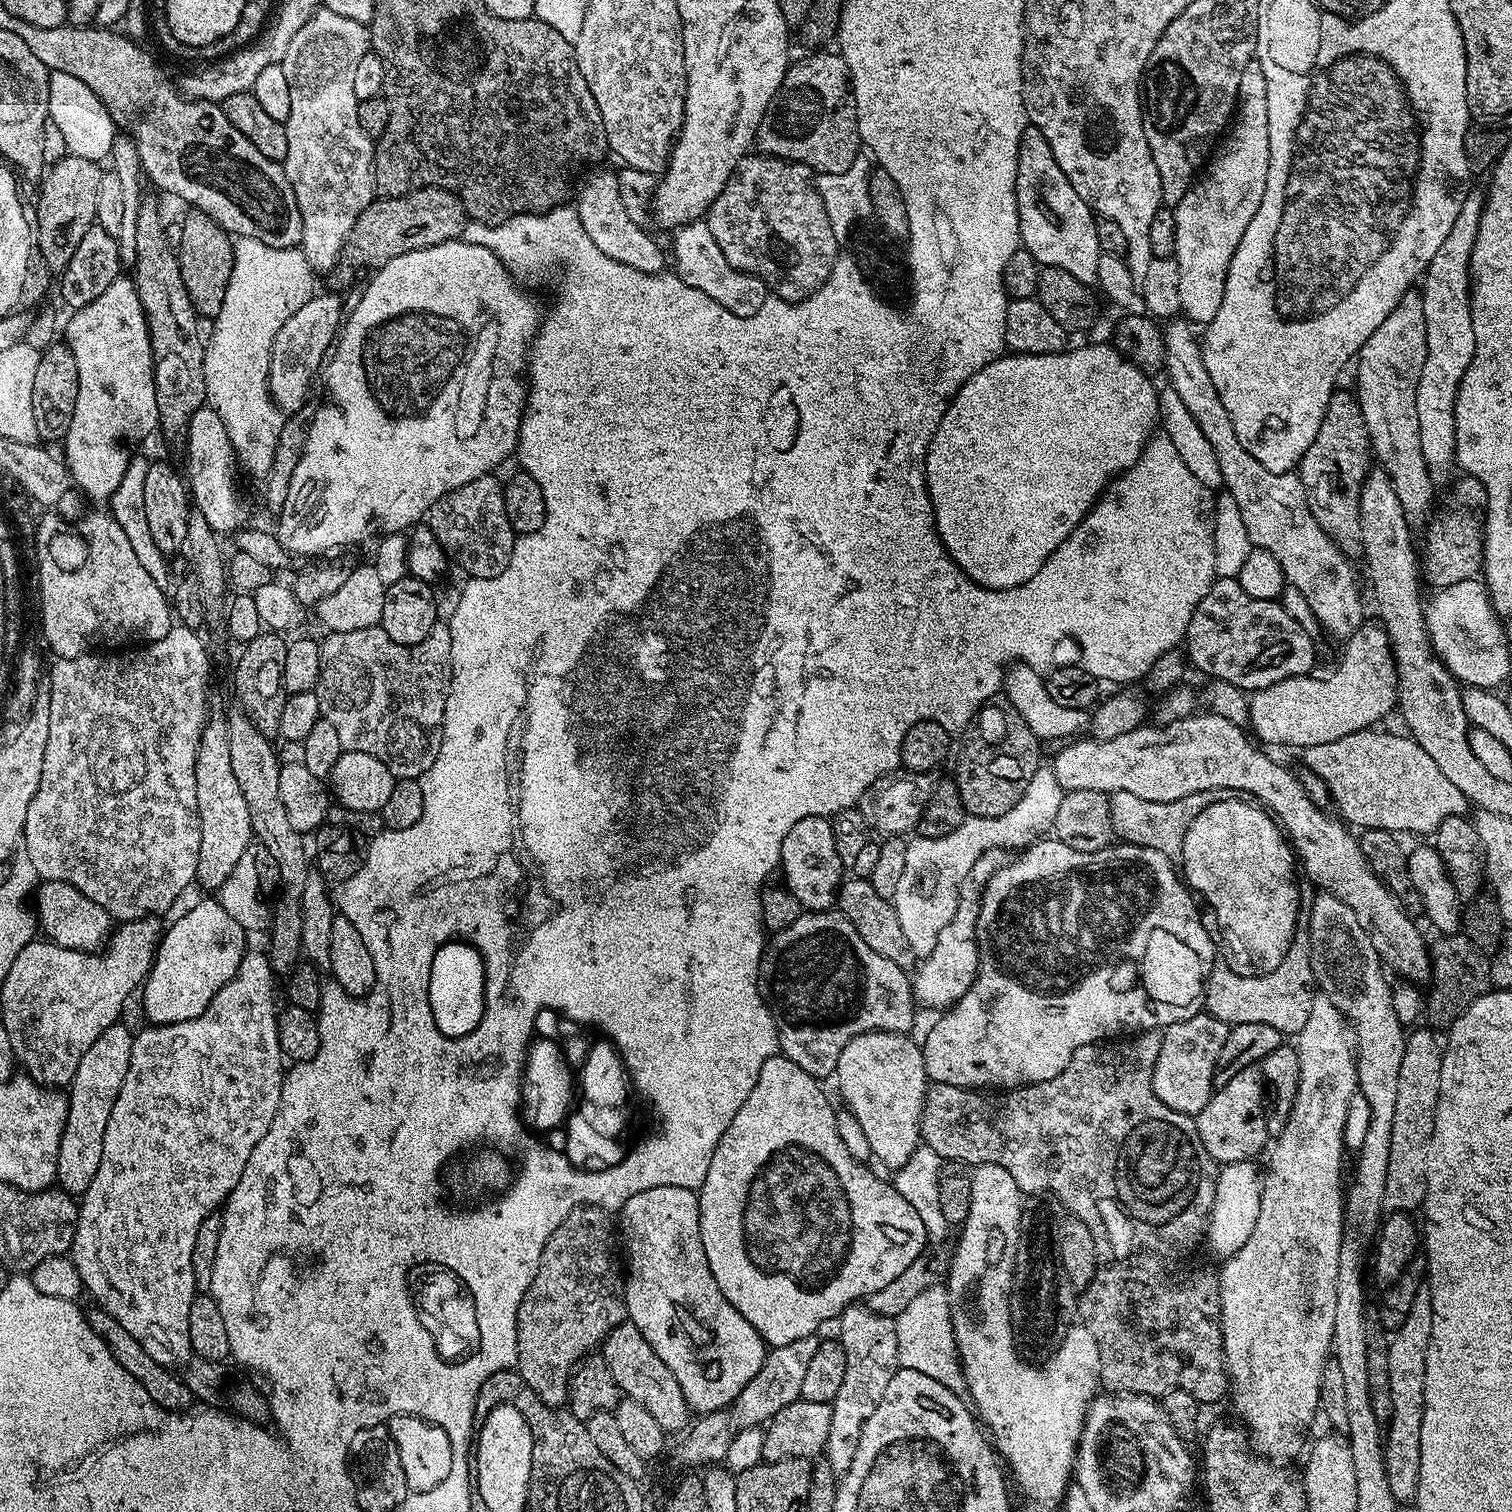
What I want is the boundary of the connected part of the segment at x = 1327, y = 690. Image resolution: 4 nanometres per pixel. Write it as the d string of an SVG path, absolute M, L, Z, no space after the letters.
M1365 622L1350 637L1352 648L1344 652L1340 669L1329 680L1315 680L1315 675L1291 676L1251 693L1248 700L1250 728L1270 744L1325 744L1351 732L1371 729L1398 702L1398 669L1387 632L1379 623Z

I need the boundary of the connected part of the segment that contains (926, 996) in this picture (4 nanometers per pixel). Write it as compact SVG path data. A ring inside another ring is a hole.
M983 854L976 860L976 865L972 867L971 878L965 880L960 886L960 901L954 910L954 918L950 918L950 922L946 922L946 926L942 926L934 950L919 961L918 967L911 977L910 992L917 1005L947 1010L964 997L966 990L970 990L970 986L976 980L980 966L978 923L976 924L976 919L980 916L980 900L976 897L974 881L982 879L984 871L988 867L990 867L989 869L993 867L990 856Z

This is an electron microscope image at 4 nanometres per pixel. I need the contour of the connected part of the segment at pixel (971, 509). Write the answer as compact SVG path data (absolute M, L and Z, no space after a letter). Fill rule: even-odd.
M1111 343L1105 344L1088 344L1085 348L1076 348L1065 350L1063 352L1051 352L1050 354L1005 354L1000 356L994 362L990 362L982 370L978 370L971 378L964 383L961 388L956 391L956 395L952 397L946 414L940 420L940 425L936 427L936 432L932 436L932 443L926 449L924 457L924 484L928 487L928 497L932 503L932 511L936 522L936 533L940 535L940 541L944 543L944 549L948 551L948 555L962 571L969 576L976 584L981 584L984 588L1017 588L1025 584L1030 578L1034 578L1034 574L1038 574L1038 570L1042 570L1042 566L1054 554L1054 550L1059 544L1067 538L1072 531L1080 524L1080 519L1092 509L1092 505L1100 499L1106 485L1113 478L1125 473L1129 468L1136 465L1136 459L1140 457L1141 452L1144 450L1144 445L1150 439L1150 433L1153 431L1152 423L1157 423L1158 408L1156 412L1156 388L1147 380L1146 377L1140 373L1141 369L1133 364L1131 360L1125 358L1119 350Z

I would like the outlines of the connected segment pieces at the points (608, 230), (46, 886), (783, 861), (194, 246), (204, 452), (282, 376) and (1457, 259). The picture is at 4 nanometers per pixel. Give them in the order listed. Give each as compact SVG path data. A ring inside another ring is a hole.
M596 172L580 185L580 217L582 226L590 238L610 258L626 266L634 266L639 272L659 273L666 256L647 235L645 229L639 228L630 218L626 196L620 193L620 180L612 172Z
M45 879L35 889L34 916L38 921L39 931L53 944L57 944L59 948L77 948L84 952L96 952L105 943L114 924L113 917L102 910L102 906L90 902L90 898L82 894L82 890L61 880Z
M811 816L794 822L794 826L786 830L786 838L782 838L778 868L781 873L784 871L783 883L800 903L801 909L809 912L829 911L837 903L845 875L843 872L846 872L846 866L834 850L831 819L827 816Z
M189 211L189 216L180 224L180 248L175 249L182 282L190 302L201 317L214 318L222 310L226 286L232 269L233 237L224 227L204 212Z
M207 406L200 408L190 418L186 429L187 440L186 483L190 489L195 509L200 516L206 518L206 522L210 522L210 526L216 533L235 533L238 528L236 520L243 516L244 508L240 505L239 494L236 493L236 476L232 473L234 451L222 418L218 418L218 414L213 408Z
M330 293L313 294L278 330L270 354L270 374L268 389L272 401L280 407L281 412L291 414L305 407L309 402L308 391L312 388L312 379L317 379L334 341L342 327L342 300Z
M1469 191L1468 196L1462 202L1462 210L1458 210L1458 218L1450 234L1446 234L1446 242L1438 246L1438 254L1425 268L1422 277L1422 295L1424 298L1424 313L1426 314L1426 362L1422 362L1422 374L1418 378L1418 394L1416 405L1418 406L1418 434L1422 438L1422 458L1428 467L1428 477L1433 485L1440 486L1451 478L1456 463L1456 426L1455 406L1458 398L1458 388L1470 362L1474 358L1476 339L1474 338L1474 326L1472 325L1472 294L1470 291L1470 277L1468 263L1470 254L1474 250L1474 242L1478 238L1478 226L1480 225L1480 212L1484 208L1484 196Z

